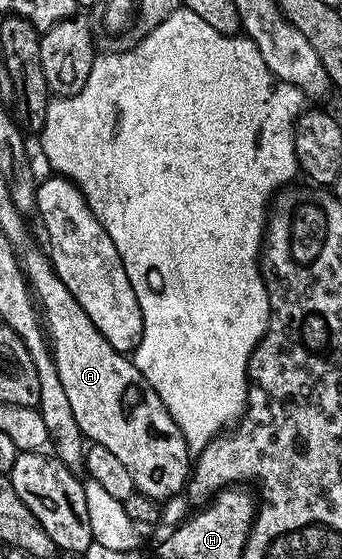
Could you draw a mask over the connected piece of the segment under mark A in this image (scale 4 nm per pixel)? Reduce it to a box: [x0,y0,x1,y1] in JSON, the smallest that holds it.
[20,250,192,500]

